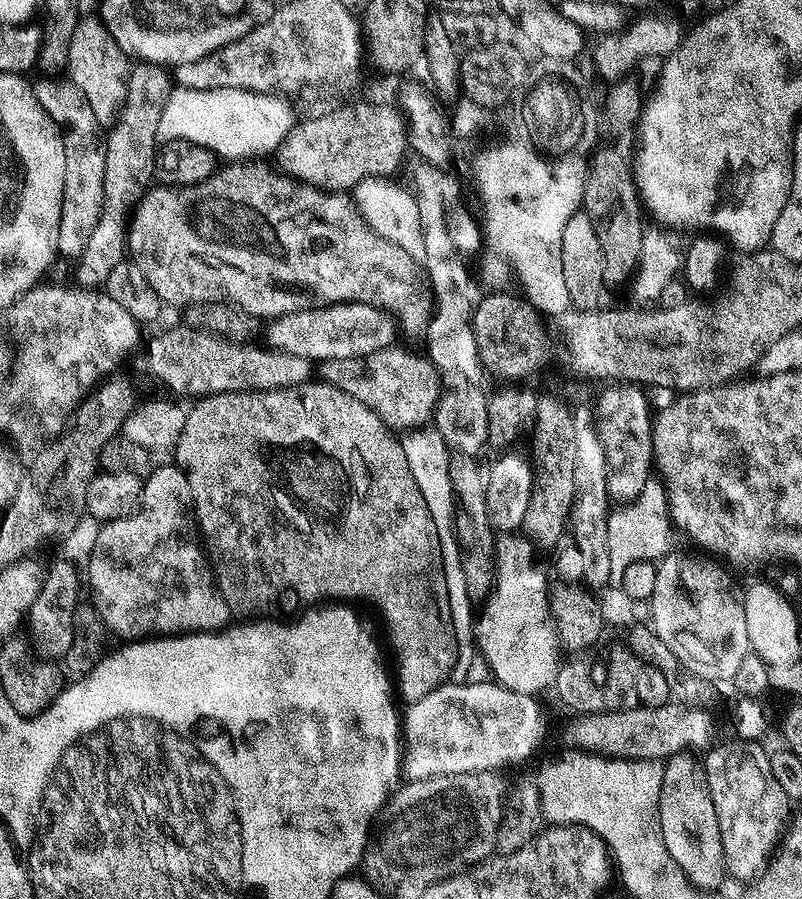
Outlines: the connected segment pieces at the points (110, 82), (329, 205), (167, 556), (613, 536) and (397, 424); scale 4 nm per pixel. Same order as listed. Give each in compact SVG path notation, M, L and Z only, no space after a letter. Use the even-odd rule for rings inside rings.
M93 18L93 20L81 19L77 23L72 41L68 43L67 60L67 79L71 80L74 86L78 86L78 90L86 98L96 123L101 126L111 125L120 114L128 89L129 57L116 45L114 38L108 33L108 27L99 19Z
M228 162L225 166L217 167L212 175L197 184L183 186L152 186L135 202L131 210L131 217L127 223L127 251L131 259L146 274L150 286L165 305L201 304L224 300L227 304L236 304L247 310L251 316L257 318L275 318L285 316L287 312L300 312L304 308L325 308L328 304L369 304L381 308L396 317L401 333L408 336L423 337L428 328L428 321L433 313L433 297L430 295L429 285L422 275L421 265L417 257L396 246L394 242L382 238L367 224L366 218L359 212L351 195L342 192L325 192L322 188L315 188L313 184L304 184L295 180L293 176L285 176L268 162Z
M174 462L161 463L143 481L140 501L135 511L132 511L126 517L118 518L108 523L101 523L98 530L98 540L94 543L94 550L90 554L86 573L88 573L88 580L86 576L87 587L88 584L92 587L90 600L97 614L102 618L102 622L108 628L109 633L113 637L121 636L121 641L124 642L135 642L162 636L186 636L189 632L218 632L229 627L230 621L233 619L231 610L226 606L222 594L216 588L216 577L212 575L211 567L202 547L201 537L198 535L198 525L194 519L194 509L192 507L192 491L186 482L184 472Z
M650 476L642 490L632 501L627 501L613 509L607 518L606 546L610 561L609 585L618 588L622 582L623 571L633 562L657 561L671 549L674 525L669 518L668 499L664 485L659 479Z
M393 346L362 357L323 361L318 376L323 383L338 386L338 390L346 390L346 394L358 398L358 402L370 406L370 410L374 410L374 414L378 414L389 428L419 430L433 419L442 393L442 387L434 378L432 364L420 356L411 356L400 346Z

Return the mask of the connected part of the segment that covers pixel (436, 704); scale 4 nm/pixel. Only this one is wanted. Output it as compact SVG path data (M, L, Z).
M445 682L439 688L434 689L426 698L413 700L407 705L402 714L402 772L409 781L425 780L426 778L442 778L450 774L470 774L471 772L496 772L500 768L508 768L511 764L522 764L530 756L534 755L540 748L540 743L544 740L544 735L548 732L548 716L544 713L544 708L539 704L536 696L518 694L514 690L504 688L495 682L488 684L452 684Z

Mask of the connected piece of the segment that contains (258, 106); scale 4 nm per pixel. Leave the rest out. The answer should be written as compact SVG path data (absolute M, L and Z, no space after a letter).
M179 87L164 103L158 122L157 143L189 140L208 148L220 158L264 158L275 153L290 134L298 116L292 113L285 97L266 92L247 92L241 88L194 90Z

